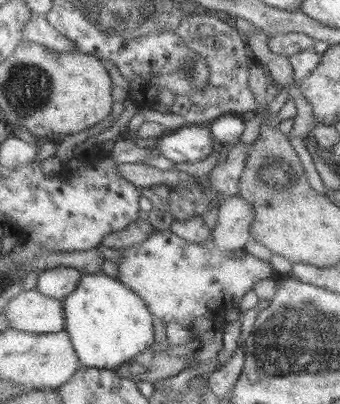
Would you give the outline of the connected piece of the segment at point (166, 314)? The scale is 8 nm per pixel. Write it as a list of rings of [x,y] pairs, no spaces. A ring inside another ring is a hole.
[[[240,194],[226,199],[221,202],[218,208],[218,220],[212,233],[212,238],[206,244],[193,243],[179,237],[174,231],[159,230],[149,236],[143,243],[136,243],[132,246],[120,248],[122,257],[118,267],[119,281],[130,287],[149,307],[149,312],[153,314],[155,320],[161,320],[165,324],[179,322],[185,326],[185,322],[193,322],[197,317],[207,318],[211,320],[215,328],[220,331],[225,327],[225,318],[231,310],[241,309],[241,304],[245,295],[252,289],[255,289],[257,283],[262,279],[273,278],[277,275],[273,270],[273,266],[268,261],[259,259],[251,254],[246,254],[242,258],[235,258],[234,251],[243,249],[252,240],[252,223],[257,218],[255,206],[251,205]]]

